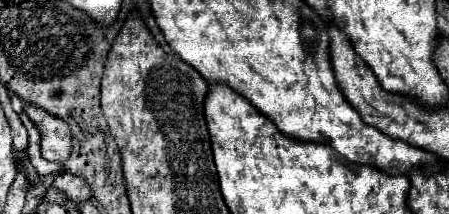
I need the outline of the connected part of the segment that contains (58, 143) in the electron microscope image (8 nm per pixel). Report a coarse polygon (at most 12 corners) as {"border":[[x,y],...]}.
{"border":[[24,106],[40,132],[42,156],[66,162],[70,126],[42,108]]}

